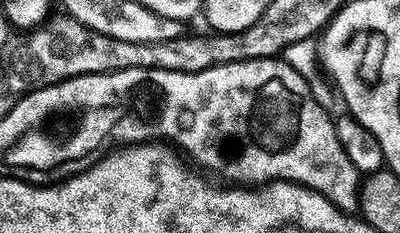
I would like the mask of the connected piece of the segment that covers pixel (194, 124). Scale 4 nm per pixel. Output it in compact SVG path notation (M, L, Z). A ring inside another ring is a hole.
M283 58L238 61L194 73L153 67L122 69L118 71L118 87L128 87L122 97L118 97L124 101L122 111L134 113L122 119L118 125L118 137L110 139L113 149L133 143L167 140L181 152L197 159L205 172L217 171L228 178L225 180L235 184L259 185L284 179L288 183L301 183L303 187L322 193L322 197L343 211L352 213L360 206L362 172L356 168L354 161L350 161L350 157L346 157L346 149L342 149L342 141L338 141L333 116L328 116L331 115L329 108L321 105L311 83L289 63L285 63Z

